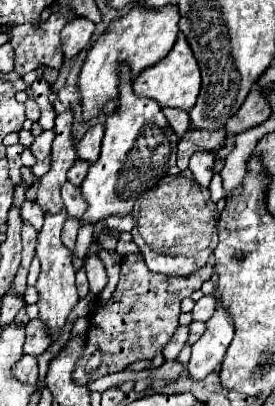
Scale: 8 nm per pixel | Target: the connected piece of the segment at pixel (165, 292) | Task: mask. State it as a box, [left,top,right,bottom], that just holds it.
[76,255,214,385]

